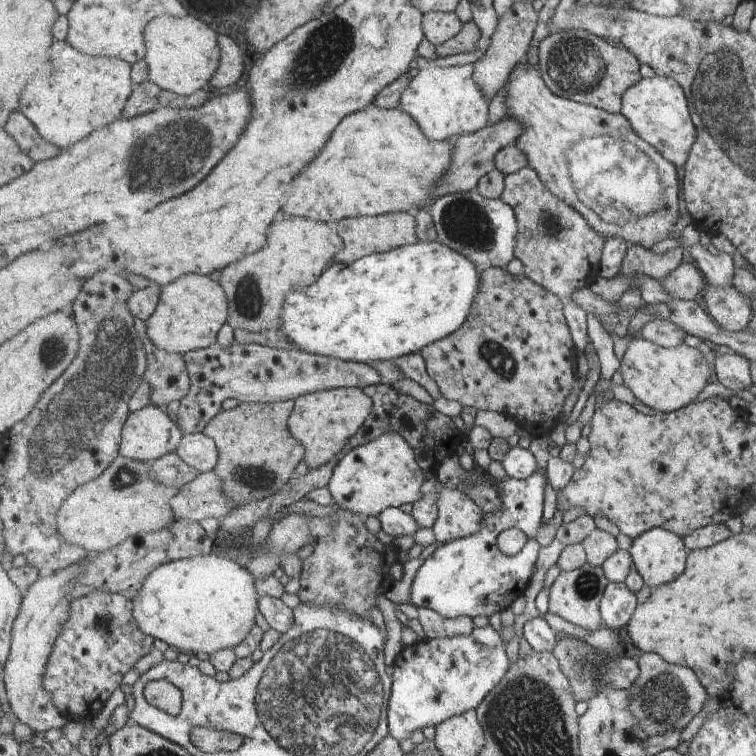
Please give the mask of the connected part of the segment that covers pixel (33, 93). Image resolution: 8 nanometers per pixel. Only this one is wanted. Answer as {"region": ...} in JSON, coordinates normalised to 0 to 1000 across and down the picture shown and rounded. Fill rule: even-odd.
{"region":[[[91,56],[70,58],[67,82],[70,82],[70,98],[46,98],[30,116],[28,130],[25,130],[26,148],[30,148],[44,161],[63,187],[83,198],[90,197],[112,181],[118,181],[123,173],[139,169],[161,155],[165,139],[179,115],[173,106],[173,85],[171,82],[165,82],[160,77],[118,74],[118,71],[110,71],[110,69],[99,66],[97,61],[91,61]]]}

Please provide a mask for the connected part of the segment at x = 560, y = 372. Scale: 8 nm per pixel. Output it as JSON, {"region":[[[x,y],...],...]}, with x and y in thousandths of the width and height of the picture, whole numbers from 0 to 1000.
{"region":[[[649,353],[635,358],[635,385],[630,399],[624,402],[622,417],[614,429],[610,430],[610,434],[593,446],[563,458],[557,467],[562,472],[566,493],[582,511],[586,525],[608,532],[614,538],[628,538],[634,545],[657,544],[680,550],[689,561],[702,563],[702,569],[710,569],[710,575],[714,577],[728,571],[739,558],[743,558],[742,550],[746,545],[746,537],[761,509],[761,497],[758,497],[761,495],[761,479],[758,479],[761,454],[755,433],[746,414],[746,399],[731,385],[724,384],[696,362],[690,365],[676,364],[668,353]]]}

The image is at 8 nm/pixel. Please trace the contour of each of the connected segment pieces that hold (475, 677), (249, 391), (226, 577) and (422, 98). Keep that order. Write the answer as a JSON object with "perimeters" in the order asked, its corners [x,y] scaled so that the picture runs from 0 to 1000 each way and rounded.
{"perimeters":[[[[647,825],[622,840],[556,845],[536,856],[521,876],[519,921],[515,933],[516,971],[528,981],[552,966],[577,962],[586,954],[630,940],[642,922],[663,902],[677,877],[660,835]]],[[[313,448],[304,459],[295,459],[292,455],[284,454],[272,462],[250,464],[243,472],[246,474],[254,509],[250,521],[238,533],[238,540],[234,545],[234,561],[245,574],[269,573],[276,558],[295,542],[292,537],[295,537],[295,532],[300,526],[311,526],[324,533],[360,533],[385,528],[390,530],[397,524],[419,517],[451,512],[483,513],[483,511],[491,511],[491,508],[509,505],[509,501],[501,495],[501,489],[496,489],[491,481],[415,470],[393,460],[365,462],[343,454],[321,456]]],[[[288,722],[274,735],[234,739],[208,750],[179,787],[177,813],[192,839],[247,866],[310,858],[329,841],[344,810],[336,759]]],[[[627,83],[602,87],[570,87],[554,93],[544,104],[530,131],[530,143],[557,165],[574,187],[603,184],[646,165],[649,135],[627,104]]]]}

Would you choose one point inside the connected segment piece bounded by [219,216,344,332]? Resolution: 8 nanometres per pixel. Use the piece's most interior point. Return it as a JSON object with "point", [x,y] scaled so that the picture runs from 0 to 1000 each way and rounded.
{"point":[397,332]}

